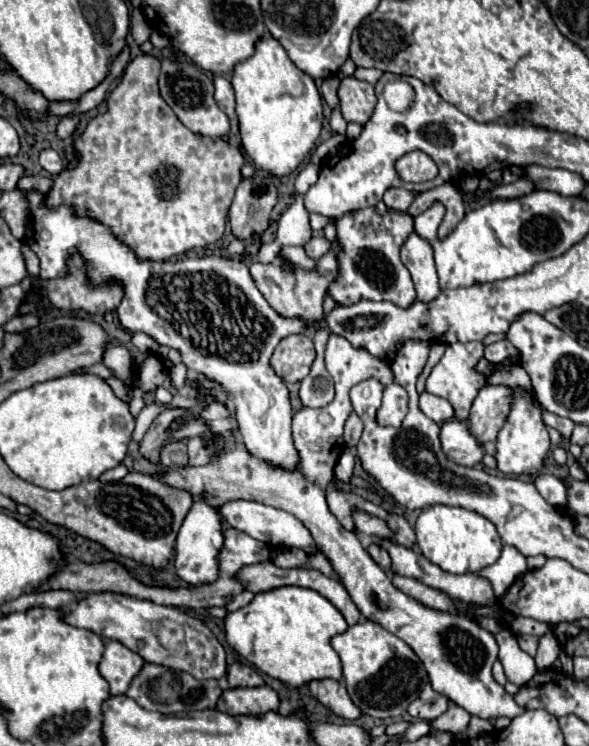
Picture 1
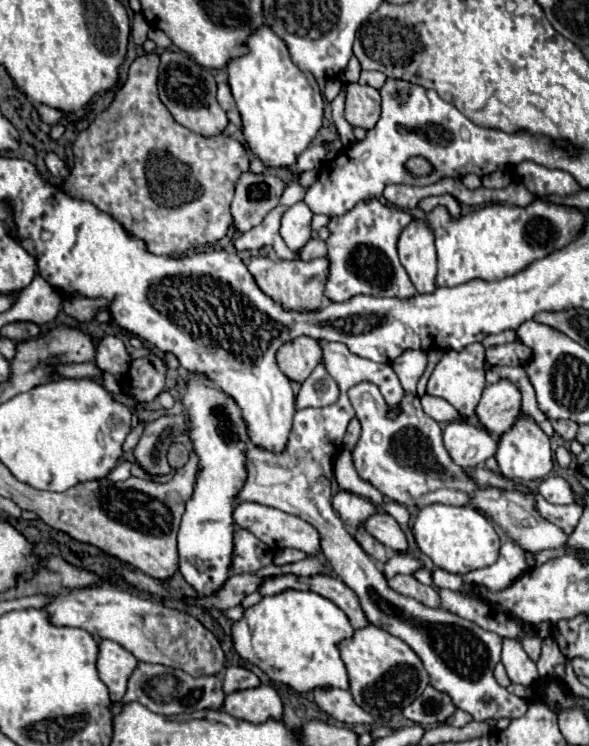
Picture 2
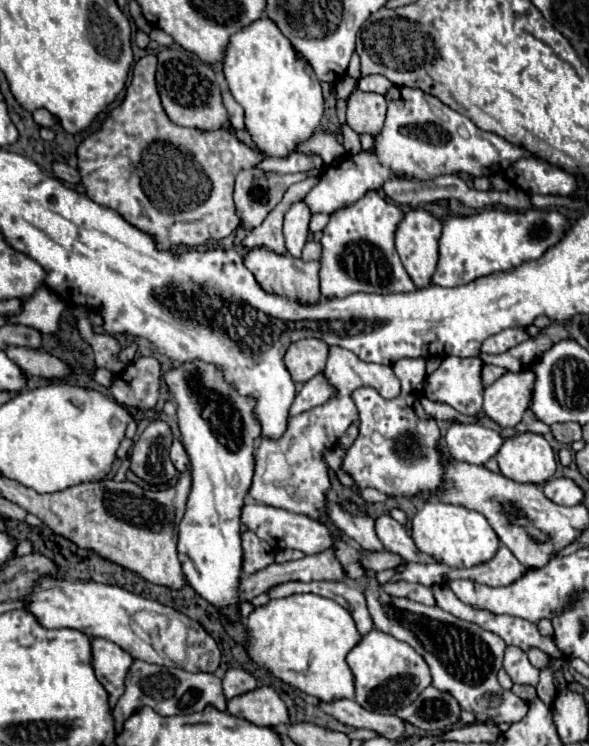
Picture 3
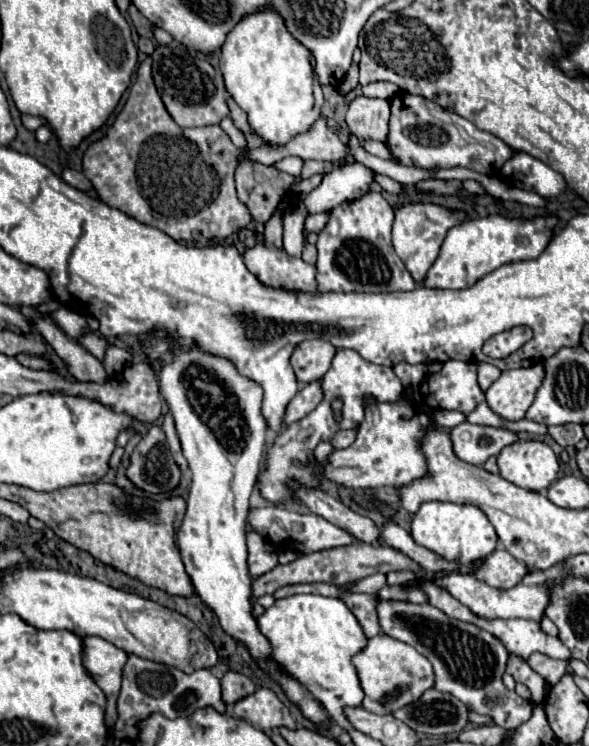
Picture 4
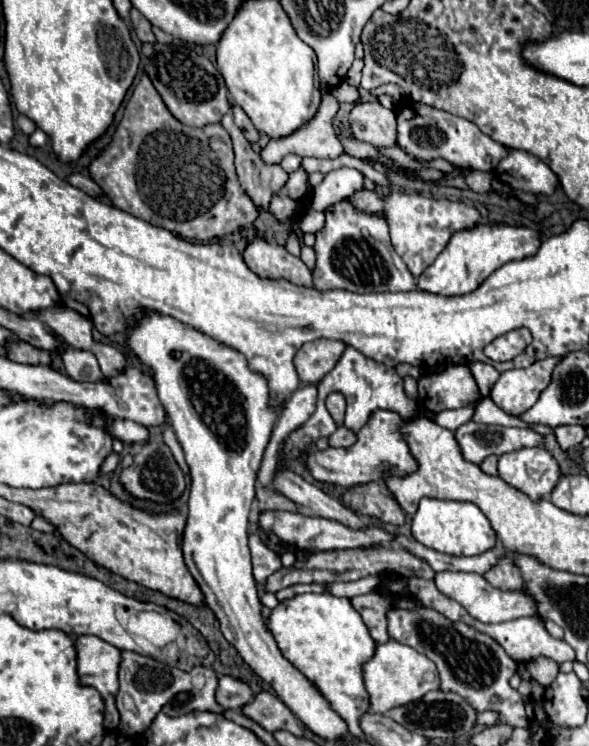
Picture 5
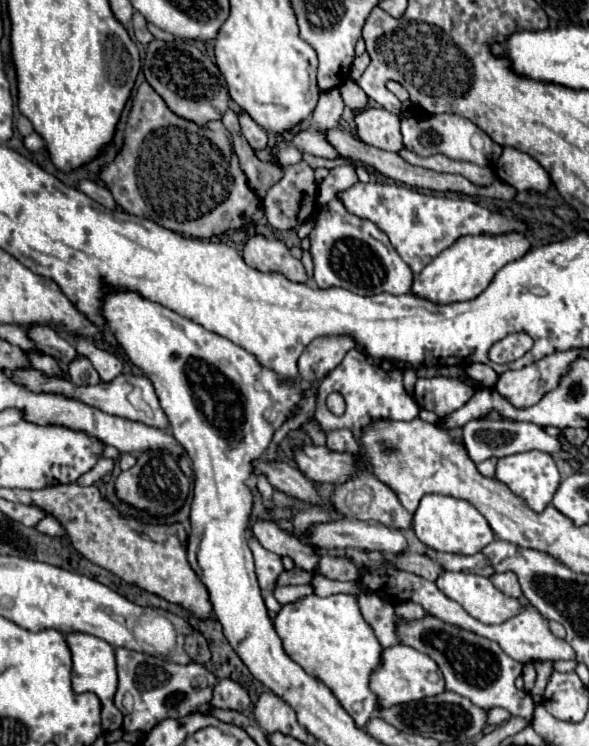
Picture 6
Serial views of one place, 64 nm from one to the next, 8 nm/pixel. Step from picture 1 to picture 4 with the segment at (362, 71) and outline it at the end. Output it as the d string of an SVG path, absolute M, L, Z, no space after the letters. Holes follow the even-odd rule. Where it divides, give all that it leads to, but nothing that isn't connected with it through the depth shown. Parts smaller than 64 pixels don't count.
M370 82L362 88L364 96L376 96L376 98L392 98L400 88L392 82Z

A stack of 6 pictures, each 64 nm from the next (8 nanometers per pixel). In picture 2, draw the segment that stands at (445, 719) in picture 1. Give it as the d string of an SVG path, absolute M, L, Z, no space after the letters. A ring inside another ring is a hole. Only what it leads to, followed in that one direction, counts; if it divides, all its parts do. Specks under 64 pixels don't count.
M454 710L454 714L444 722L444 724L448 724L448 726L456 726L456 728L462 728L462 726L466 726L468 722L472 720L472 716L468 714L468 712L464 712L464 710Z

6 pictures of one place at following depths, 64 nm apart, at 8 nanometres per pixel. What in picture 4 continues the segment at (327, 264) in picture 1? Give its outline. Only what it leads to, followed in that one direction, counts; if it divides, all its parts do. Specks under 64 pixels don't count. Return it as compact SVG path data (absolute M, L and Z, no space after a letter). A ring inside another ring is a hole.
M256 244L244 252L244 264L246 268L264 284L270 288L288 288L288 290L298 290L298 292L310 292L316 294L316 266L306 264L302 258L288 256L284 250L266 246L266 244Z

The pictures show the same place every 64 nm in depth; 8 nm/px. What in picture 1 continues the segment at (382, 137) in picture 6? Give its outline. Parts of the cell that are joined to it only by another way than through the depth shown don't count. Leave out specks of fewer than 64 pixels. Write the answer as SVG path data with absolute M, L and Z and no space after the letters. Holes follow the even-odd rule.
M344 76L338 86L338 100L346 122L364 124L364 120L368 120L372 108L376 106L374 86L368 82L360 82L352 76Z

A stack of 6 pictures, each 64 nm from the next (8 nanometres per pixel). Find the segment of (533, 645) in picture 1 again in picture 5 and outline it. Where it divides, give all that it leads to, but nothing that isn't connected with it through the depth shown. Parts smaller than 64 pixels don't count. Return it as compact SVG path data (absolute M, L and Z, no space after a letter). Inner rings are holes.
M538 656L538 658L530 660L526 666L528 666L532 678L538 680L542 686L546 686L548 682L554 682L558 672L560 672L560 664L554 662L554 660L548 660L544 656Z

